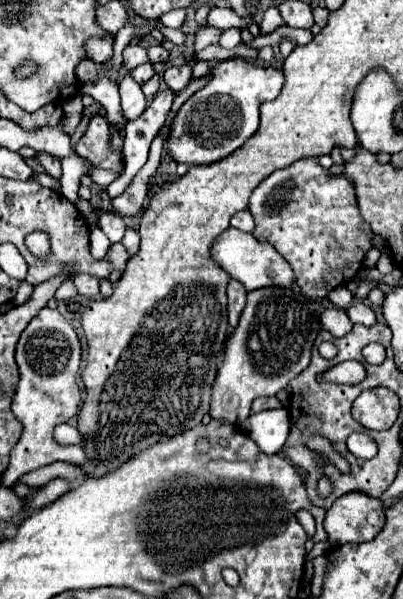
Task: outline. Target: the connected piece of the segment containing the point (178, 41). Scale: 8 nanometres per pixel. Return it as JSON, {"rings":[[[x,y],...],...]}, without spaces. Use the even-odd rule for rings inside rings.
{"rings":[[[155,19],[155,21],[156,23],[159,23],[159,30],[163,33],[166,39],[178,46],[185,42],[186,35],[180,29],[165,27],[159,19]]]}

